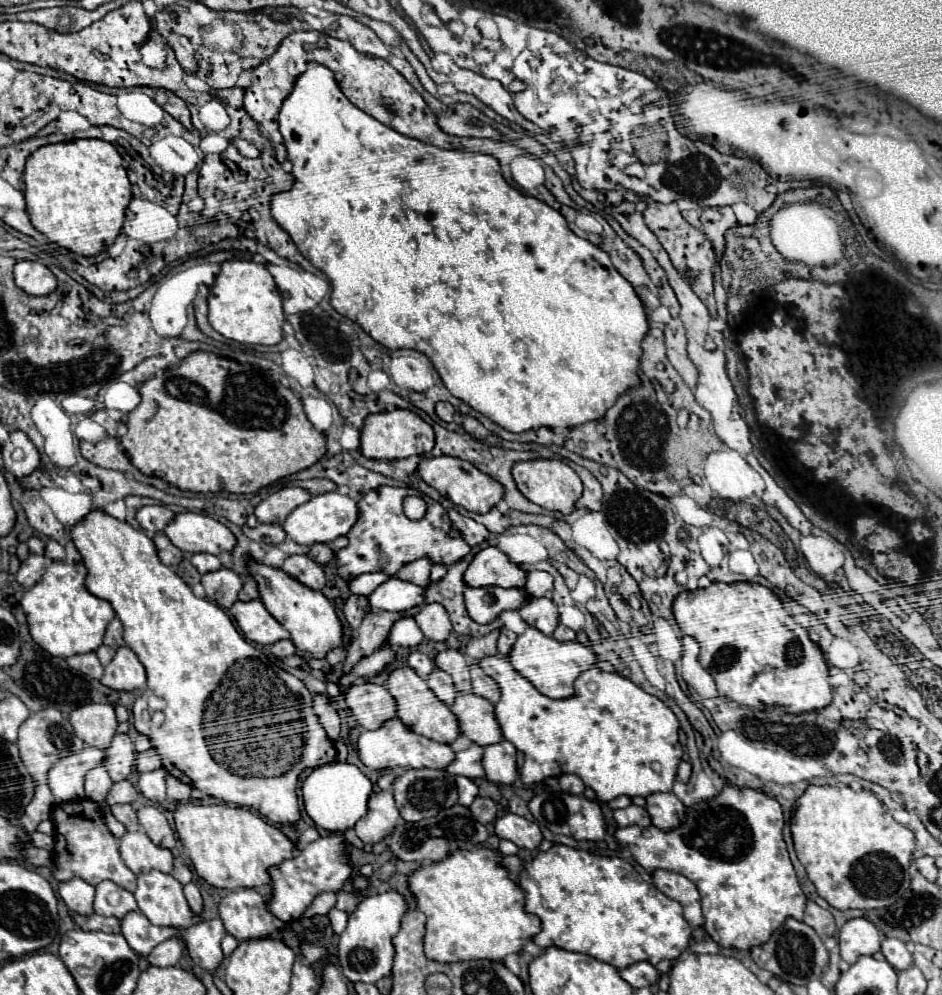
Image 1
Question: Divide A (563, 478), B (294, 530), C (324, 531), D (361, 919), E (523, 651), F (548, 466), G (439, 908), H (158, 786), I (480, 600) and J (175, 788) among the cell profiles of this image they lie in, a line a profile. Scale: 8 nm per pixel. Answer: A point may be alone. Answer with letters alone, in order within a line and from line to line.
A F
B C
D
E
G
H
I
J

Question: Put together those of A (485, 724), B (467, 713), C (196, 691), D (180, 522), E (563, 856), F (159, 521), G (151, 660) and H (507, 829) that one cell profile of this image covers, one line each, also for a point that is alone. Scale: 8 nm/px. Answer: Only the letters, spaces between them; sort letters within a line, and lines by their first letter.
A B
C G
D
E
F
H

